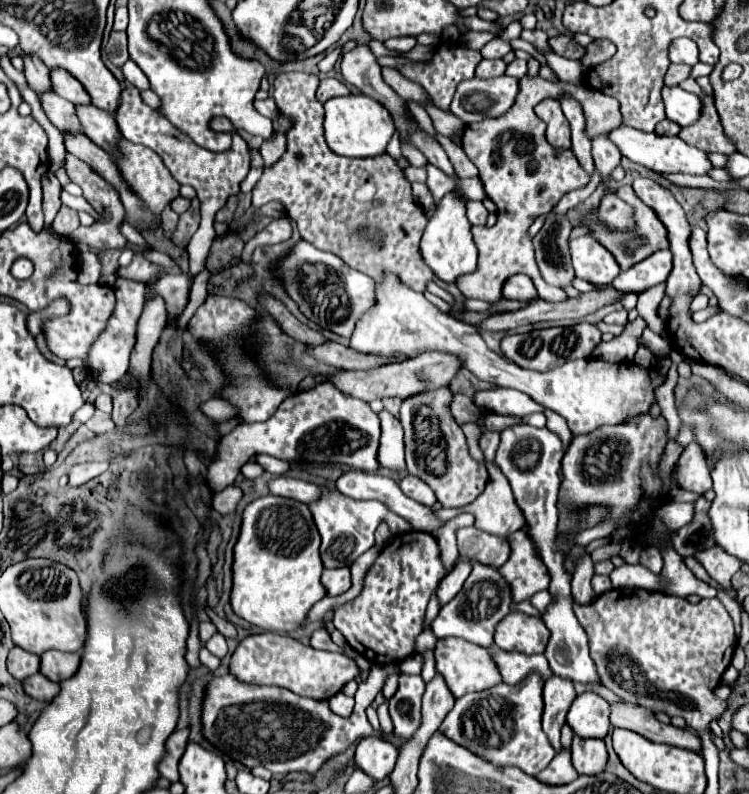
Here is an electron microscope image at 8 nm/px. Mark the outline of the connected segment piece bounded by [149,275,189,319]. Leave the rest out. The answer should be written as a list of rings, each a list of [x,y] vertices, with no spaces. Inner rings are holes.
[[[163,275],[149,293],[159,293],[165,299],[169,319],[179,317],[187,305],[187,275]]]

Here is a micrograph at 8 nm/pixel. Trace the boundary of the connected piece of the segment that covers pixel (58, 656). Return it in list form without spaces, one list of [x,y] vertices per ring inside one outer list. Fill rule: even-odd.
[[[45,651],[41,655],[41,673],[51,681],[63,681],[71,677],[81,661],[81,653],[63,653],[63,651]]]

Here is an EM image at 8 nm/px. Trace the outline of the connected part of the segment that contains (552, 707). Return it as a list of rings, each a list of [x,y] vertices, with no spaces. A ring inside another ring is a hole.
[[[553,675],[551,679],[545,681],[543,687],[543,701],[545,701],[545,709],[543,709],[543,731],[547,733],[549,741],[555,745],[555,749],[559,751],[561,743],[561,727],[567,721],[567,711],[571,707],[571,703],[575,701],[577,693],[573,689],[573,683],[567,679],[561,679],[557,675]]]

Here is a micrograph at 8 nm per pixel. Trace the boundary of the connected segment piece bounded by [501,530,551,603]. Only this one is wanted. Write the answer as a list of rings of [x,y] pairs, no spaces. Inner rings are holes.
[[[519,530],[508,537],[511,546],[511,555],[503,565],[503,575],[511,581],[513,587],[513,601],[519,603],[533,593],[549,587],[549,571],[534,553],[533,546],[528,537]]]

